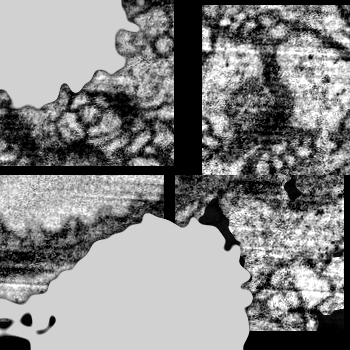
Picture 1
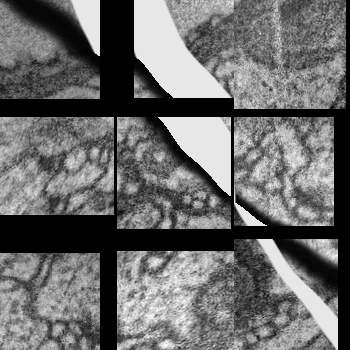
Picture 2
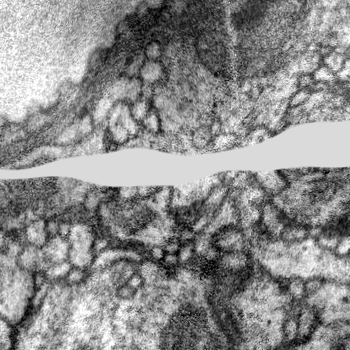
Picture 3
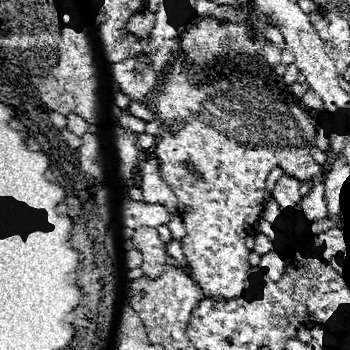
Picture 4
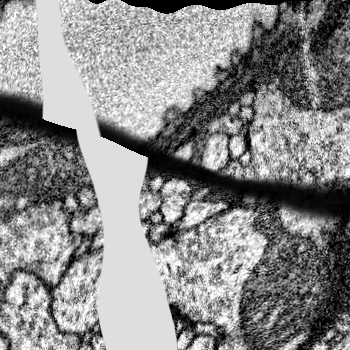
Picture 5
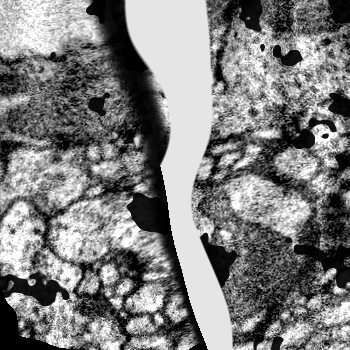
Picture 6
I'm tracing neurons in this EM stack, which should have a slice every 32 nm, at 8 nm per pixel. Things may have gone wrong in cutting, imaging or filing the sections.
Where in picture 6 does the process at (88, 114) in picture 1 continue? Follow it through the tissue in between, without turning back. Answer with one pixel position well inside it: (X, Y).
(110, 274)

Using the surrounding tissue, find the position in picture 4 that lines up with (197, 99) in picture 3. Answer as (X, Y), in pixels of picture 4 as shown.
(86, 80)

